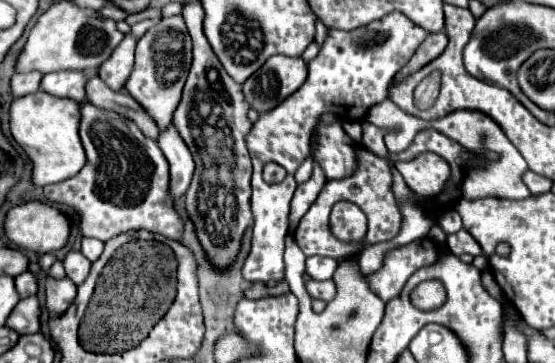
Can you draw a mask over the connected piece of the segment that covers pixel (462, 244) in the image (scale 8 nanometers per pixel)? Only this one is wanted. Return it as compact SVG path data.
M461 230L457 234L451 234L447 236L447 248L449 252L453 252L455 256L461 256L461 254L473 254L473 256L484 256L481 246L473 240L473 236L467 232L467 230Z

